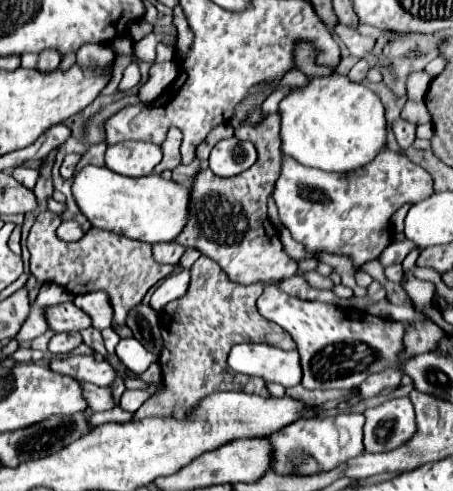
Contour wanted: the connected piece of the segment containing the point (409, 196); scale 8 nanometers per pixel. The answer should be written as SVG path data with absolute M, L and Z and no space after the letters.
M385 147L371 163L357 171L349 173L327 173L311 167L303 167L299 161L295 161L289 155L283 155L281 159L281 175L273 189L273 201L279 211L281 223L291 231L293 239L303 243L309 253L315 251L331 251L331 253L343 253L349 255L359 269L365 261L377 259L383 249L391 243L391 231L389 219L391 215L403 205L403 203L417 203L433 195L433 179L427 175L427 171L413 161L409 161L405 155L391 151Z

